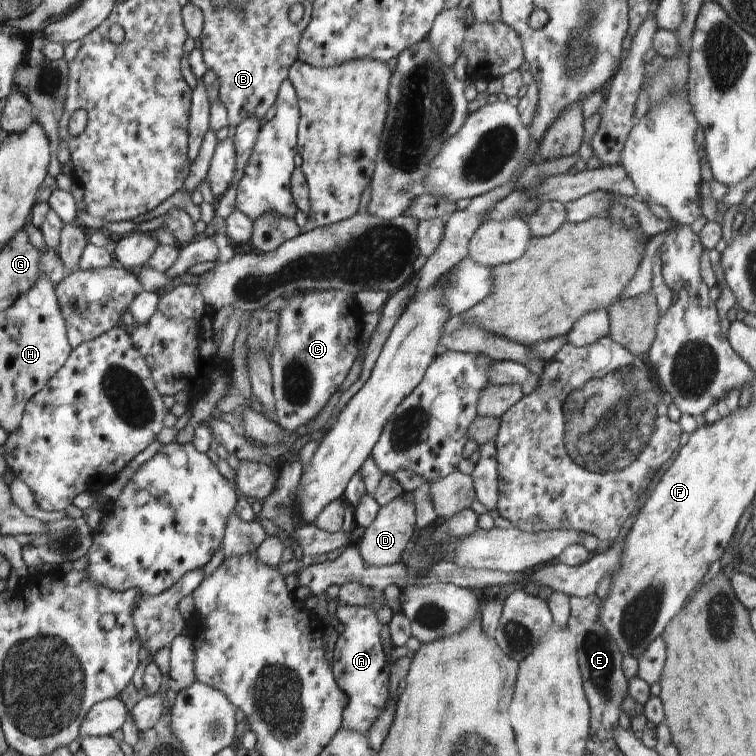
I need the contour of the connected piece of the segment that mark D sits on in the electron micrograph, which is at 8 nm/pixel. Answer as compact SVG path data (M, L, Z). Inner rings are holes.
M403 491L400 497L379 508L375 521L364 529L365 533L358 548L364 565L382 567L402 562L404 552L412 544L414 538L417 537L415 502L413 498L413 492Z

